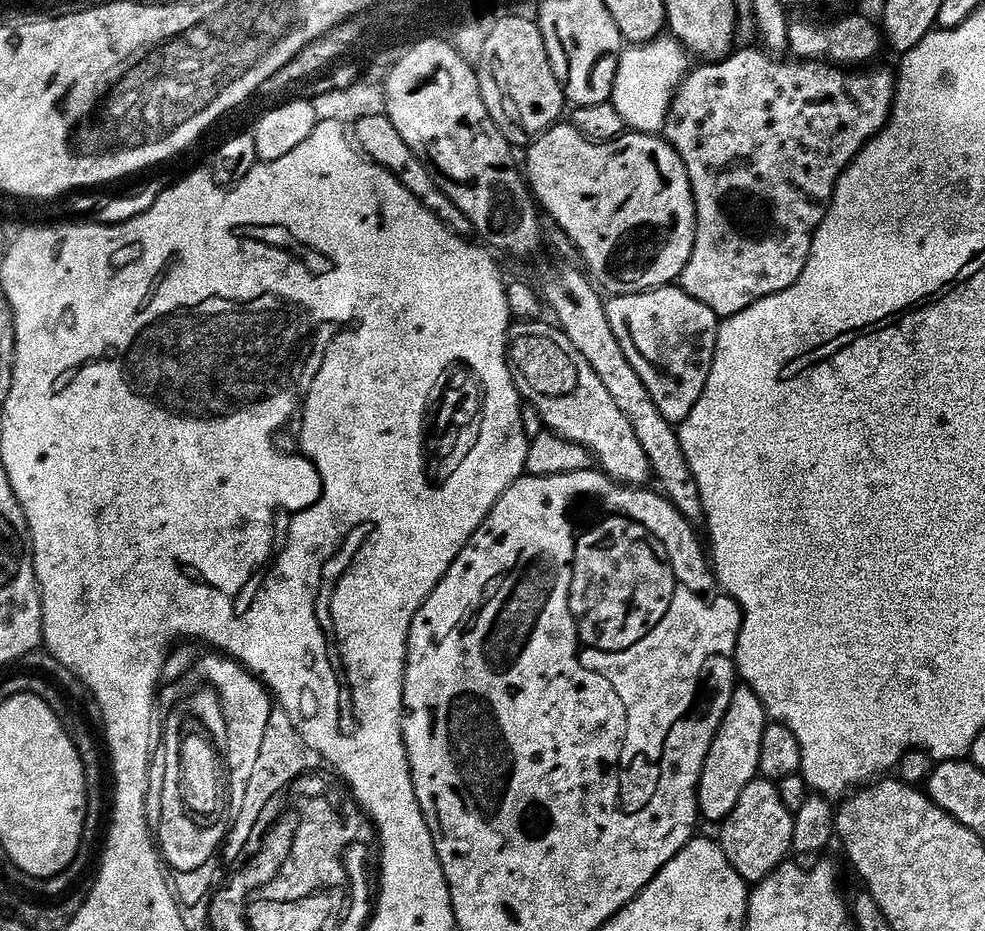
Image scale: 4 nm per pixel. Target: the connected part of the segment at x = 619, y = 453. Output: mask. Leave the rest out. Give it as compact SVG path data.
M516 320L509 323L506 355L512 370L512 383L521 397L532 404L534 410L538 410L547 431L556 432L562 438L582 445L587 452L592 453L593 461L613 480L629 486L643 485L647 481L644 479L649 479L650 476L648 459L630 422L626 422L626 414L618 410L614 398L610 398L606 386L602 386L602 378L594 374L590 362L582 358L578 346L574 346L574 342L570 342L570 338L566 338L566 334L555 323L547 324L546 320Z

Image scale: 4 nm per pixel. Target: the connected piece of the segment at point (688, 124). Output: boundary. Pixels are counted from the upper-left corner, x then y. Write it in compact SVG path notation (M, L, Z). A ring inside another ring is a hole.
M755 46L756 48L740 48L728 53L723 60L714 60L711 62L700 62L689 67L688 71L684 73L684 77L680 80L680 85L675 88L672 94L672 101L668 107L668 113L664 119L664 126L662 129L663 139L667 140L672 145L672 149L677 152L682 158L684 169L688 175L688 181L692 187L692 201L696 207L696 233L694 234L694 246L690 250L690 258L686 262L684 269L680 271L678 277L678 287L686 294L690 294L690 298L698 298L698 302L702 302L706 306L710 306L710 310L714 310L717 318L723 318L734 314L738 310L742 310L746 306L750 306L758 298L774 294L778 290L786 290L786 286L790 286L799 276L802 266L806 262L806 258L810 254L810 242L813 234L816 233L816 227L822 222L825 212L828 211L828 204L832 200L832 190L836 187L836 180L840 177L840 173L848 167L849 162L856 157L857 152L863 144L868 141L871 136L881 132L884 129L884 123L888 121L888 117L892 115L892 99L896 93L896 77L891 71L887 72L884 68L868 68L872 66L864 66L859 70L861 72L854 72L858 70L849 70L844 66L837 66L835 63L825 62L823 59L797 59L797 58L777 58L775 55L769 54L763 47Z

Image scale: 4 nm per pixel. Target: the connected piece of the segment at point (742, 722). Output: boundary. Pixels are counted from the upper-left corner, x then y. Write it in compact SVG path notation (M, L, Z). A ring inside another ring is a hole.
M740 682L730 694L726 714L714 730L710 750L706 750L706 762L702 762L702 774L696 787L696 806L701 817L715 822L723 822L734 810L738 794L746 787L746 782L758 776L758 746L762 742L762 730L770 723L767 710L762 706L758 694L747 684Z

